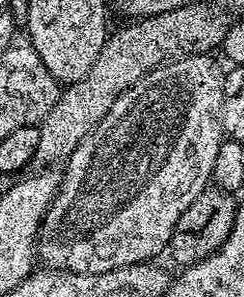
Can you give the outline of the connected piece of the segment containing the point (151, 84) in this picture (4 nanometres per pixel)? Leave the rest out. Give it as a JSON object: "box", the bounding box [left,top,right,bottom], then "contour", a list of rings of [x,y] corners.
{"box":[39,54,225,274],"contour":[[[186,54],[184,58],[172,59],[160,66],[156,66],[150,74],[145,74],[135,85],[115,104],[111,104],[111,112],[103,116],[99,128],[91,132],[71,152],[71,156],[64,163],[61,174],[61,189],[53,197],[53,203],[47,208],[45,219],[41,221],[41,233],[39,235],[39,258],[50,270],[70,270],[71,272],[83,272],[94,274],[95,272],[111,272],[111,268],[123,268],[127,264],[139,264],[156,259],[161,249],[168,247],[173,240],[175,224],[179,224],[179,216],[191,208],[191,200],[199,196],[210,185],[215,168],[215,156],[219,156],[219,148],[223,141],[223,103],[225,101],[225,79],[223,70],[213,63],[214,59],[208,54]]]}

